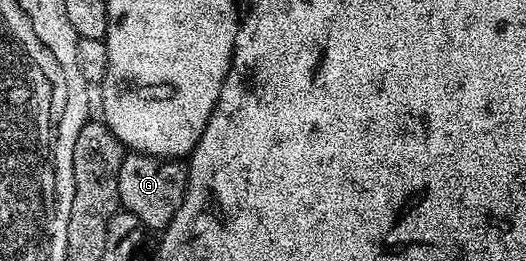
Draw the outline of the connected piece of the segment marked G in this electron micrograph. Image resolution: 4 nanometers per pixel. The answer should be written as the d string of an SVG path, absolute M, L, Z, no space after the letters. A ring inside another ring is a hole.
M128 152L124 156L121 171L117 175L119 203L126 212L141 219L144 230L166 229L173 215L177 215L177 207L181 207L185 190L187 190L187 165L182 160L150 157L144 153L133 152Z

